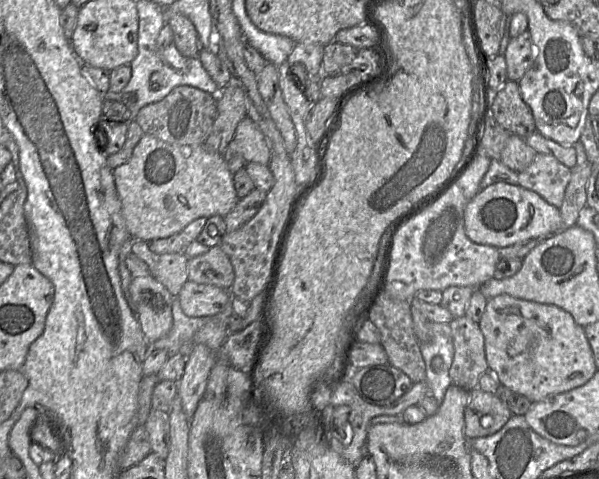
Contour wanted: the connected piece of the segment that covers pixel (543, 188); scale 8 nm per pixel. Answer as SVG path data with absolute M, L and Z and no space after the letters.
M537 153L532 163L518 173L518 185L540 195L547 203L561 207L571 169L552 155Z

